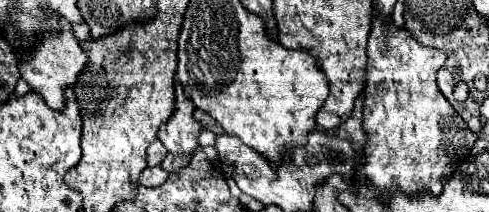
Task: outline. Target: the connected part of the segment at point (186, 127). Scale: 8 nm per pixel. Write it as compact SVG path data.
M176 83L176 111L158 131L158 139L168 151L192 155L198 149L198 135L202 133L202 125L194 119L194 109L194 103L186 99L182 87Z

